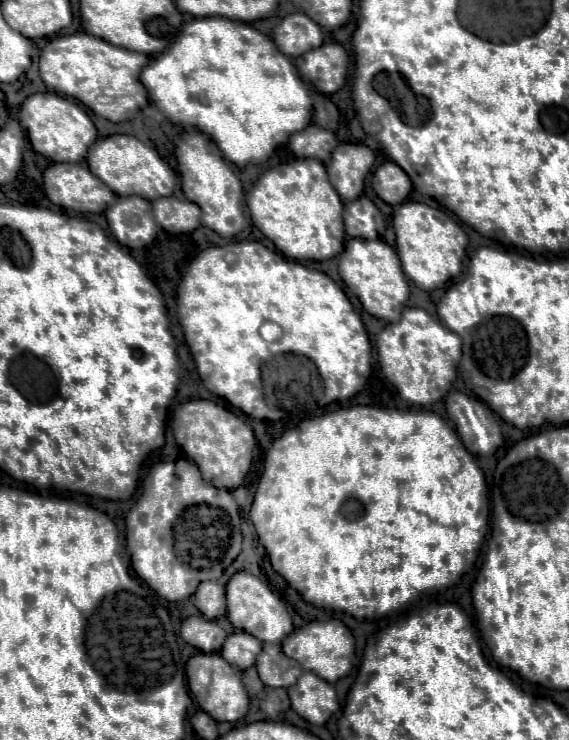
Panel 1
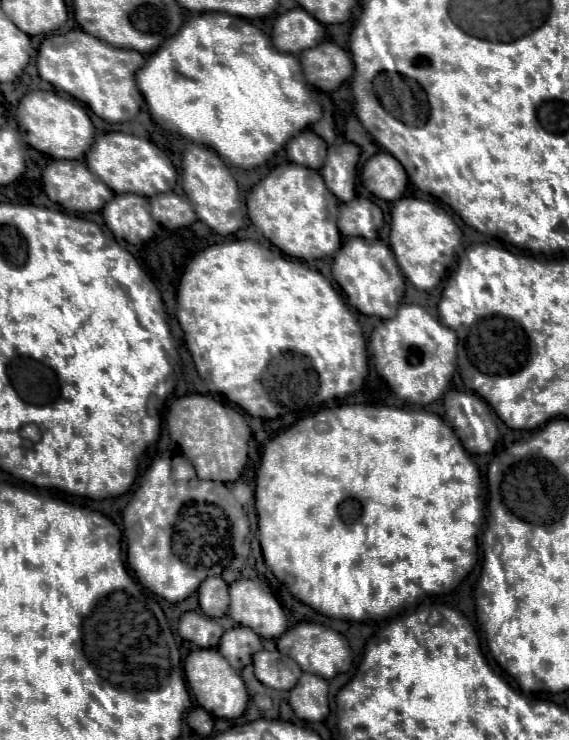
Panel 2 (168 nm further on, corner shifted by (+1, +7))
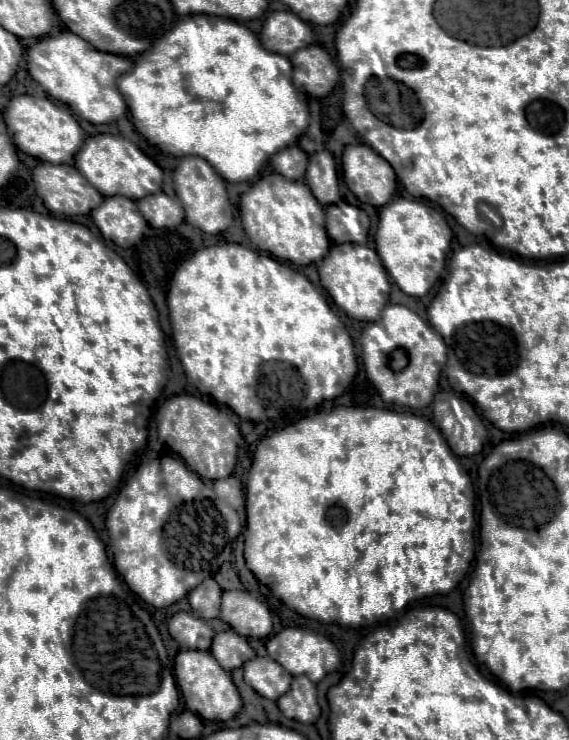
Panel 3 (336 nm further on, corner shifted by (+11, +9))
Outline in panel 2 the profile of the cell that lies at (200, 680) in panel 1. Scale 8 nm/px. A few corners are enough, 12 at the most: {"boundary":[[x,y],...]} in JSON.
{"boundary":[[193,650],[185,678],[197,702],[233,720],[249,702],[245,682],[217,650]]}

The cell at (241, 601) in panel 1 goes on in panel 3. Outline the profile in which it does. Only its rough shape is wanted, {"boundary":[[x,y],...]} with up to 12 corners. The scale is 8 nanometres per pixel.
{"boundary":[[247,590],[223,592],[221,618],[245,638],[273,630],[269,608]]}

